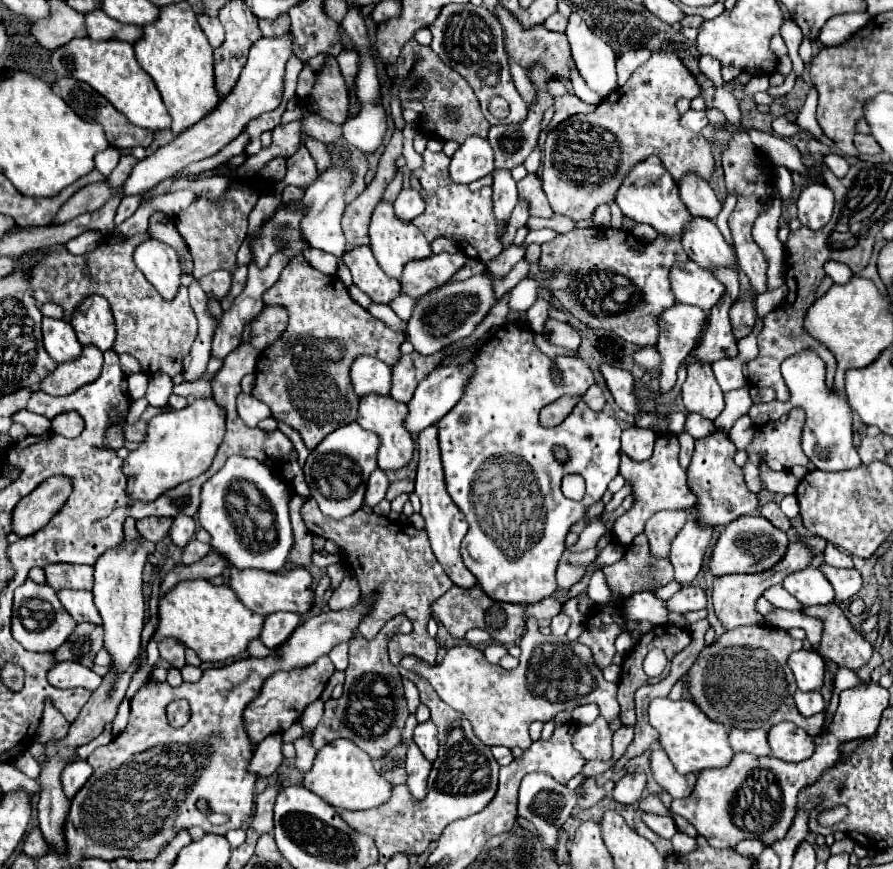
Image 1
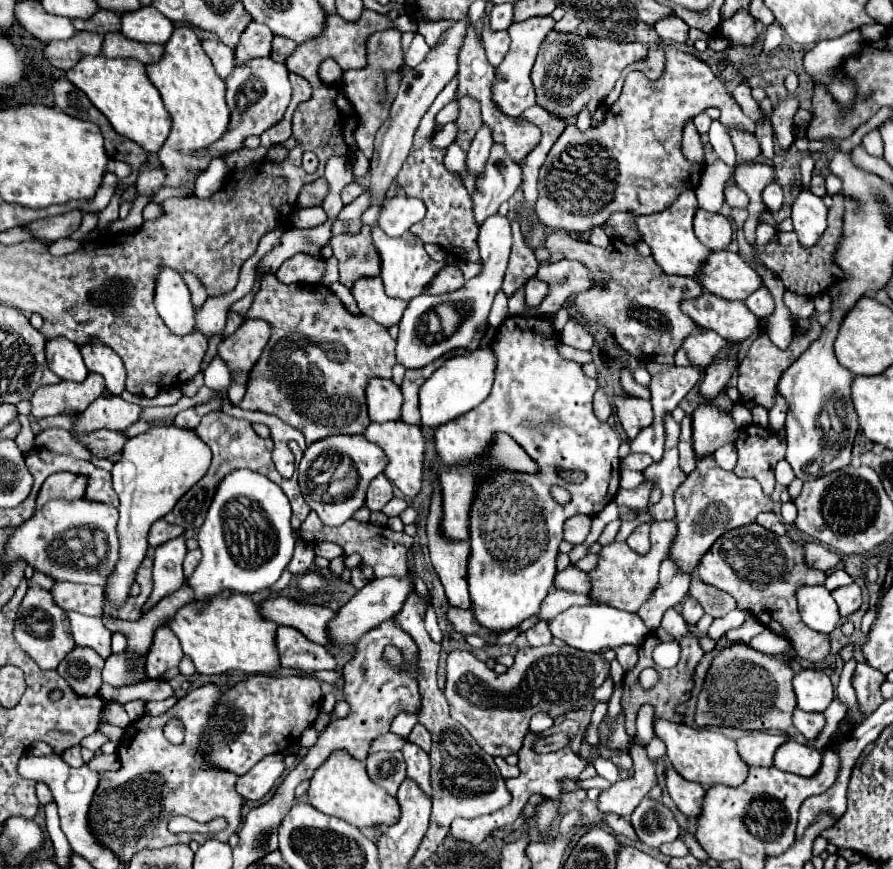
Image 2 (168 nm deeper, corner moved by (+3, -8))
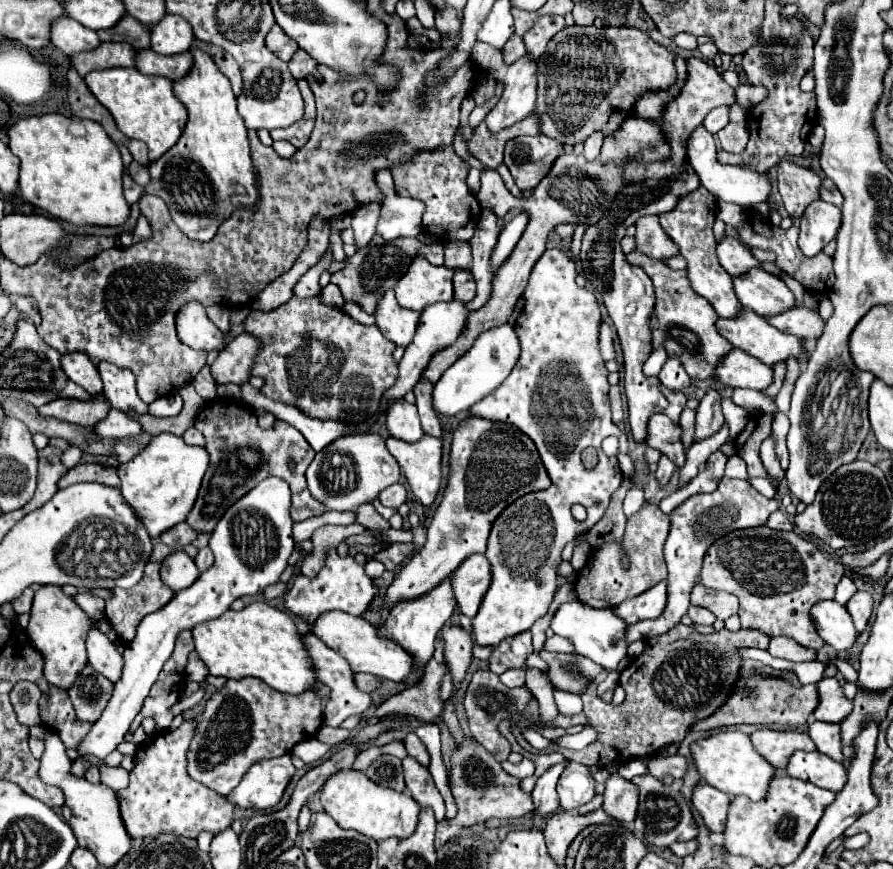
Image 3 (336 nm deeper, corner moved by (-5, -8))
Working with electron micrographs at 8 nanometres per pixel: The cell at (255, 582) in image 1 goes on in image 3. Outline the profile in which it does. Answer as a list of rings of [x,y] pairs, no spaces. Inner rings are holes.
[[[327,612],[313,624],[313,634],[321,638],[331,650],[339,652],[349,662],[353,672],[369,672],[401,684],[413,670],[411,654],[407,654],[399,644],[379,636],[377,628],[373,628],[373,624],[369,624],[365,618],[351,616],[347,612]]]

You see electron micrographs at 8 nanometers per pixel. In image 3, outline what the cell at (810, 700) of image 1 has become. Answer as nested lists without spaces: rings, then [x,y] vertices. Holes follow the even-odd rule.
[[[813,722],[809,726],[809,736],[815,742],[817,750],[833,758],[835,762],[843,762],[841,754],[841,736],[839,736],[839,724],[827,724],[827,722]]]

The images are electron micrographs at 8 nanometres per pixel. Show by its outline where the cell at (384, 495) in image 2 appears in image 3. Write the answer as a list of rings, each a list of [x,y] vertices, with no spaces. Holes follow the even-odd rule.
[[[391,484],[379,494],[379,500],[387,508],[399,508],[407,500],[407,490],[403,484]]]

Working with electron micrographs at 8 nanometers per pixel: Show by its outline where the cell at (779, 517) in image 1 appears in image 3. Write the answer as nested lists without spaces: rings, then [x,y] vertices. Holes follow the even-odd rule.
[[[783,510],[773,512],[773,514],[769,516],[769,520],[767,520],[767,526],[773,528],[773,530],[793,530],[793,522],[791,522],[791,518],[787,516],[787,512],[783,512]]]

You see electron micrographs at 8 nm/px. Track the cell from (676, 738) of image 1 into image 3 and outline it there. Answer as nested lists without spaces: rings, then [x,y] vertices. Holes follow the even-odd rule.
[[[721,730],[711,738],[695,742],[691,746],[691,752],[701,778],[713,788],[729,794],[731,798],[747,796],[749,800],[763,800],[767,796],[767,786],[771,784],[771,778],[775,778],[777,774],[777,768],[771,766],[757,750],[753,750],[749,736],[743,732]]]

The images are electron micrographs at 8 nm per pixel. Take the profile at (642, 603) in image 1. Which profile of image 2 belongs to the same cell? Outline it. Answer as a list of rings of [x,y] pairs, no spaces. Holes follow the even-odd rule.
[[[587,604],[587,606],[571,606],[569,610],[561,612],[557,618],[549,622],[551,634],[555,638],[561,638],[567,642],[571,648],[587,650],[587,652],[605,652],[607,648],[619,648],[623,644],[643,644],[643,638],[647,638],[649,630],[643,626],[643,620],[639,618],[637,612],[627,612],[611,606],[597,606],[597,604]]]

